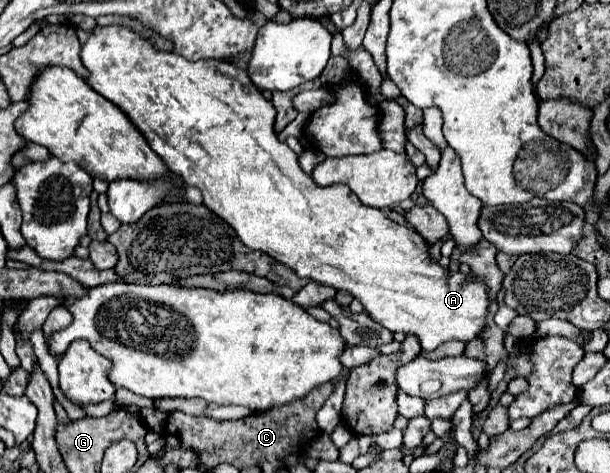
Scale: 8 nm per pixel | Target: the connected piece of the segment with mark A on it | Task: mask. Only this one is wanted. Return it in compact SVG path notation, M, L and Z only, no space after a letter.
M96 26L92 36L88 38L88 42L82 46L82 62L90 70L88 84L130 116L134 126L148 140L150 148L158 156L162 156L162 160L168 164L168 168L174 174L178 174L184 180L186 186L194 186L194 188L198 188L202 192L204 206L210 208L214 214L218 214L224 222L228 222L236 230L238 238L246 246L250 246L254 250L266 252L274 260L278 260L278 262L286 264L288 268L292 268L300 278L310 278L310 280L314 280L318 284L332 286L334 290L350 292L352 298L362 302L364 312L370 314L374 322L378 322L384 328L394 330L394 332L414 334L420 340L422 350L432 352L432 350L436 350L440 344L444 344L448 340L460 340L460 342L468 344L470 340L478 338L484 332L484 328L486 328L484 320L488 316L488 306L490 306L490 294L488 294L486 282L482 278L478 278L476 274L452 272L450 268L440 266L438 260L432 260L430 244L414 230L414 226L410 226L410 222L406 222L406 218L400 212L396 212L392 208L370 208L370 206L362 204L358 200L358 196L346 184L334 184L334 186L328 186L328 188L316 186L314 180L310 178L310 174L300 170L296 152L292 152L284 142L278 140L278 136L274 132L274 118L276 118L274 104L262 96L262 92L250 82L250 78L248 78L248 74L244 70L238 70L236 66L230 66L226 62L214 62L214 60L186 62L184 58L178 58L178 54L174 54L174 52L158 52L158 50L154 50L154 46L150 42L142 40L136 32L132 32L128 28L122 28L122 26L106 26L106 28L98 28Z

